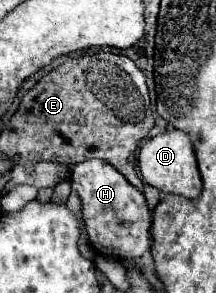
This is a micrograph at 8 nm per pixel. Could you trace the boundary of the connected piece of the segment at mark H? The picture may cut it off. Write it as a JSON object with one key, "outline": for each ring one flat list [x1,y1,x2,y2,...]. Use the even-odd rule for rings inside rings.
{"outline":[[86,160,80,162,72,168,72,190,76,190,82,198,82,210,86,216,86,232,90,236,90,242,94,246,94,250,100,256,118,260,118,262,126,262,126,260,136,260,140,258,148,248,150,248,150,210,146,204,146,198,142,192,134,190,134,186,108,162,102,160]]}

